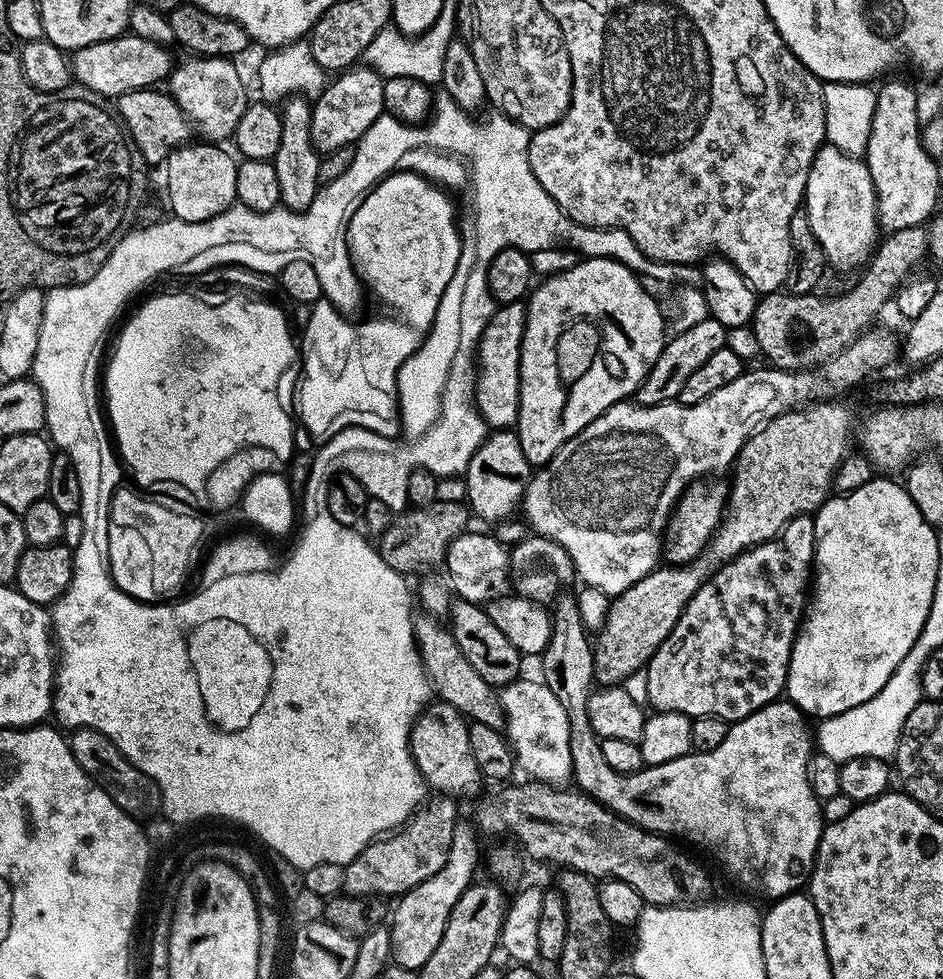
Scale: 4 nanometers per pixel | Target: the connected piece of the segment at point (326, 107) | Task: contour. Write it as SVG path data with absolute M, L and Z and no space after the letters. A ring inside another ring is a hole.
M353 66L337 75L324 87L312 104L310 138L316 151L333 152L347 144L355 145L374 126L379 116L385 115L383 88L385 78L369 66Z

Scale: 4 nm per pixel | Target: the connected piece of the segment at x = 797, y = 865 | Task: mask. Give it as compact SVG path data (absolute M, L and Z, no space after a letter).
M564 595L555 597L556 609L553 607L550 612L552 633L541 660L544 684L550 686L550 691L558 697L558 702L562 702L562 710L566 710L570 718L570 758L575 787L647 832L697 844L702 851L709 852L738 883L769 896L769 901L775 902L801 891L812 875L816 851L826 827L822 801L816 797L808 781L808 764L814 755L814 732L811 727L808 729L809 717L791 700L777 698L757 712L735 721L729 727L726 739L714 746L714 750L693 750L687 756L674 758L674 762L650 764L638 772L622 774L606 763L600 745L601 737L590 726L588 698L594 691L596 675L592 661L594 644L580 617L577 597Z

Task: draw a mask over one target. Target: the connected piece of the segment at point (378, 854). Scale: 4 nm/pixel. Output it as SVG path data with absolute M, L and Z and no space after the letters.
M445 794L433 797L411 817L410 822L399 829L398 834L388 834L373 840L349 864L343 865L343 891L347 895L399 898L446 865L458 819L457 801Z

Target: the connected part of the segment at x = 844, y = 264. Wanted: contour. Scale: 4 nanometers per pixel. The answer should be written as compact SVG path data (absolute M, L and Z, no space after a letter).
M830 143L821 146L806 178L802 208L808 213L810 230L814 230L814 238L831 267L859 269L869 259L878 240L876 191L868 165L861 157L846 154Z

